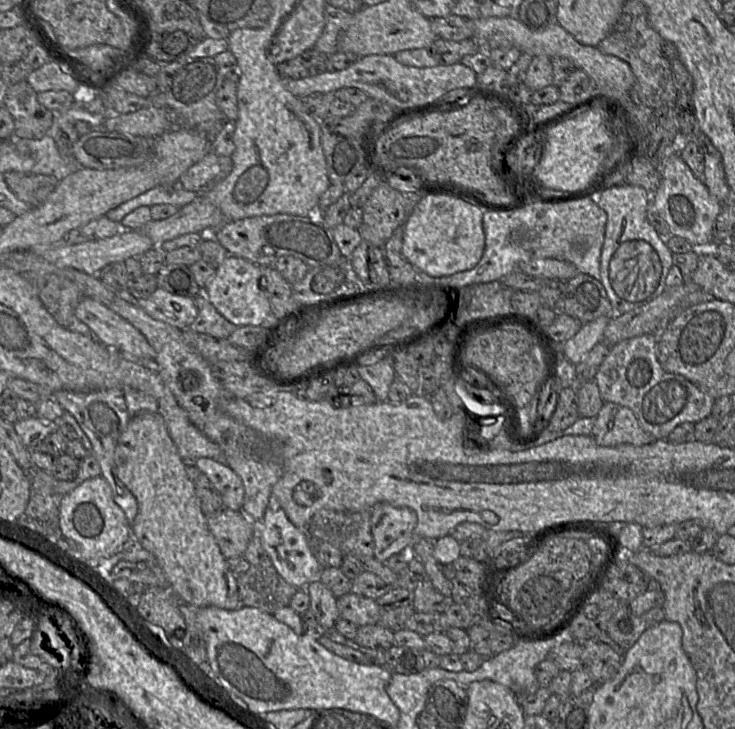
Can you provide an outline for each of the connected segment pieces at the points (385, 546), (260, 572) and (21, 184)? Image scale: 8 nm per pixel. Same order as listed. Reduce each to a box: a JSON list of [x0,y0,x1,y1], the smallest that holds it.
[[370,502,417,562],[237,558,298,614],[4,171,60,207]]

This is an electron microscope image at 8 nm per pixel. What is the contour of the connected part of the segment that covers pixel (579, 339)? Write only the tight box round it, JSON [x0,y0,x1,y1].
[564,316,611,365]

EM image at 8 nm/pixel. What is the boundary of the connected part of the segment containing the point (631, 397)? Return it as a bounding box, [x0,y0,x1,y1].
[594,334,715,440]

